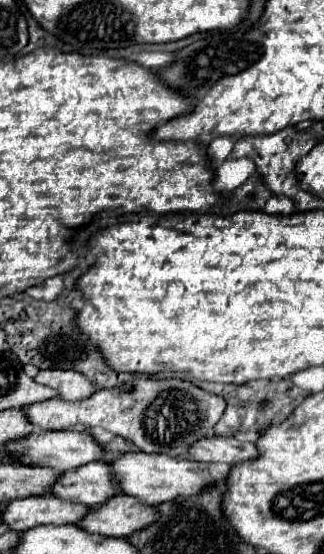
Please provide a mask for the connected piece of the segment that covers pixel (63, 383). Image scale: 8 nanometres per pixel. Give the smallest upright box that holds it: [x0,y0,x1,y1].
[34,370,94,400]

